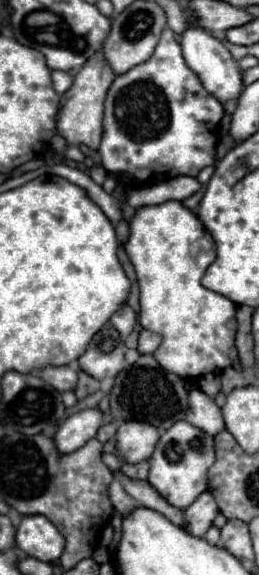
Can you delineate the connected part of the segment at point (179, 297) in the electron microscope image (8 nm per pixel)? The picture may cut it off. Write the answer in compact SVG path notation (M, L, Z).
M177 200L163 202L157 206L141 206L137 208L131 220L131 236L125 244L125 250L129 254L129 260L135 266L137 282L141 290L139 322L145 330L163 336L161 346L153 352L153 356L157 356L157 362L163 368L169 368L169 372L177 372L181 378L199 378L207 372L215 372L215 370L219 372L231 366L237 360L237 350L235 350L237 308L229 298L201 286L203 272L215 260L215 242L211 234L203 228L197 214L185 208Z

